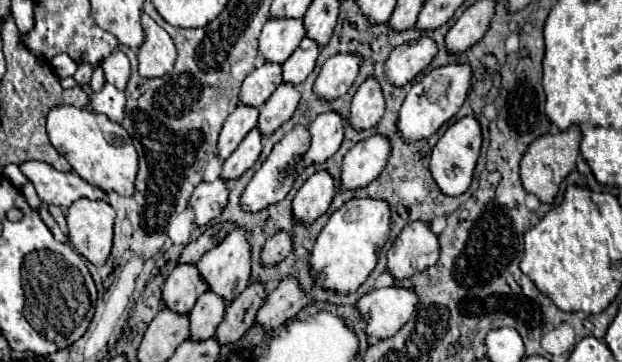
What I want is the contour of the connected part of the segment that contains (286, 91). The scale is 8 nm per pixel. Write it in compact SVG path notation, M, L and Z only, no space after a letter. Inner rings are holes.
M280 83L276 91L270 95L270 99L260 107L260 121L258 121L260 133L270 135L280 125L284 125L296 111L298 101L300 101L298 87L292 83Z

